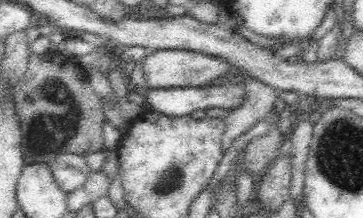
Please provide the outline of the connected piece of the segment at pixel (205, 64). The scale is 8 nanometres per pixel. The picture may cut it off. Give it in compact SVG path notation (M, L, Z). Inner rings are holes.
M163 49L160 51L148 51L142 61L144 71L145 88L173 88L173 87L203 87L209 82L230 71L229 61L213 55L206 55L190 50Z

